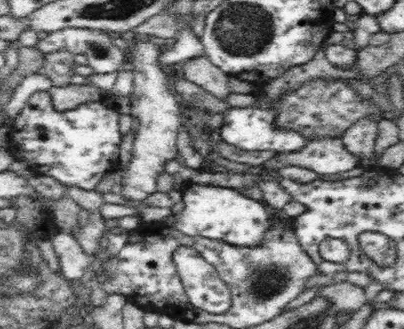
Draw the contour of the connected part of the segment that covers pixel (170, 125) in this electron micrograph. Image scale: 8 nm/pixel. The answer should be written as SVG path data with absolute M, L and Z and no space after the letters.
M150 40L135 42L133 81L134 91L131 94L132 109L140 122L140 128L135 134L132 158L127 170L123 172L122 191L120 194L128 200L142 203L152 193L156 193L156 178L164 172L164 163L177 159L177 136L182 127L182 110L171 94L169 75L162 71L159 65L163 54L160 47Z

